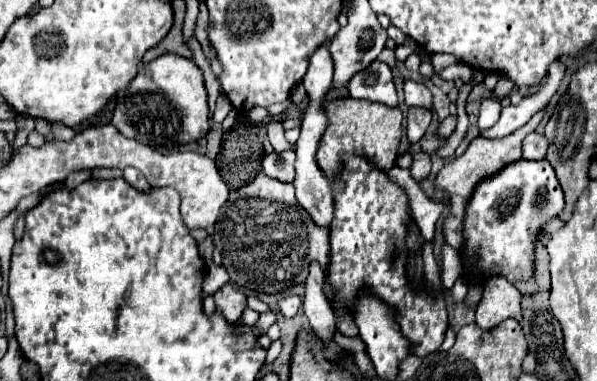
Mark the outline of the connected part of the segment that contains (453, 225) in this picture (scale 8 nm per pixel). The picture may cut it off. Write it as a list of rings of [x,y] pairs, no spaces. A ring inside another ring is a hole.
[[[545,109],[537,111],[523,127],[519,127],[517,131],[513,131],[513,133],[507,135],[507,137],[501,137],[501,139],[477,137],[477,139],[473,139],[473,141],[469,143],[467,151],[465,151],[461,157],[445,163],[445,167],[437,173],[437,177],[435,177],[435,189],[447,189],[447,191],[451,193],[451,213],[449,213],[447,219],[443,221],[443,237],[445,237],[445,241],[447,241],[451,247],[459,249],[459,225],[463,225],[463,205],[467,203],[467,197],[469,197],[471,189],[475,189],[475,185],[477,185],[483,177],[489,177],[491,173],[497,173],[499,169],[503,169],[503,165],[521,159],[521,155],[523,155],[523,149],[521,149],[523,139],[537,129],[537,125],[539,125],[539,121],[543,119],[543,115],[545,115]]]

